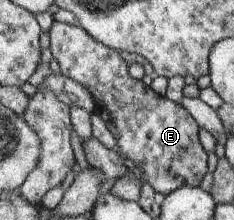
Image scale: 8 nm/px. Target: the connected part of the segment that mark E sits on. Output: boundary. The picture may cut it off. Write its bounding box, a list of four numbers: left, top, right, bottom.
[48,19,208,196]

